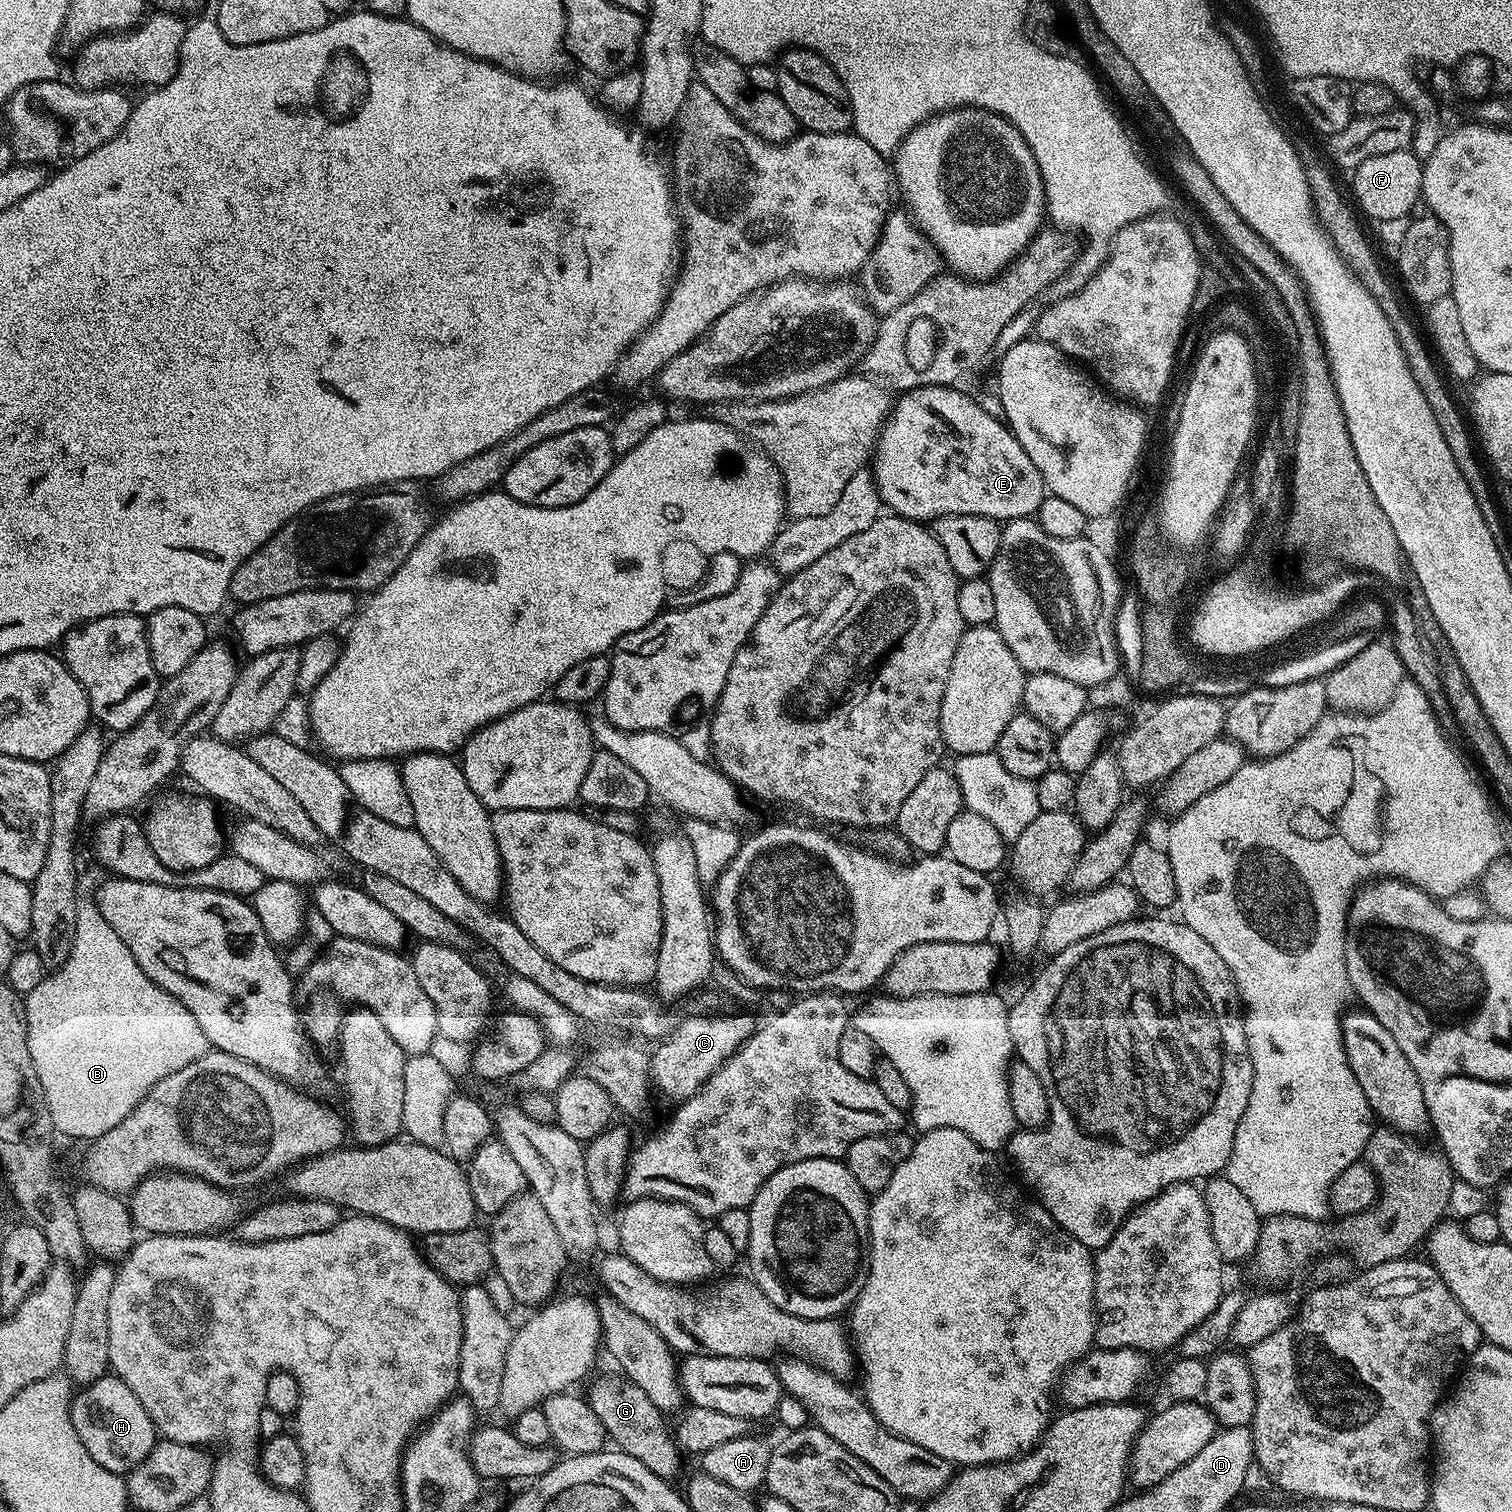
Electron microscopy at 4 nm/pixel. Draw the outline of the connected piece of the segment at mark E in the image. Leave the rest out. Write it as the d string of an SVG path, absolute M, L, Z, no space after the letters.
M921 384L918 388L907 389L903 393L905 396L891 405L891 411L883 423L883 428L880 429L874 455L870 460L870 471L876 479L876 489L880 495L881 505L889 513L905 516L908 520L917 522L935 522L938 517L950 514L978 514L997 522L1035 517L1038 506L1044 501L1046 495L1044 479L1042 474L1038 474L1038 466L1034 466L1034 462L1030 462L1030 454L1026 454L1026 450L1022 450L1018 438L1004 420L990 418L990 414L986 414L986 410L982 410L979 399L971 400L966 393L959 392L958 389L959 387L946 384Z

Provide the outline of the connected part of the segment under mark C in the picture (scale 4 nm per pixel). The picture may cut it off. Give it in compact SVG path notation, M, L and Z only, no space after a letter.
M744 1012L733 1016L721 1014L691 1014L677 1023L667 1037L655 1045L656 1053L650 1056L650 1080L664 1096L675 1102L690 1099L693 1094L729 1060L758 1027L758 1020Z

